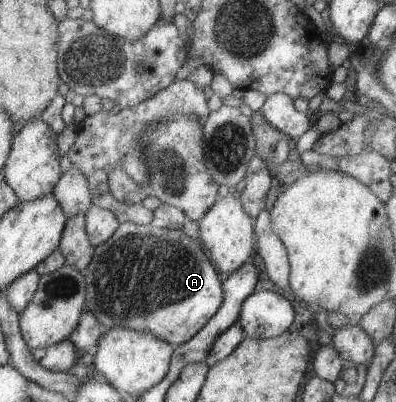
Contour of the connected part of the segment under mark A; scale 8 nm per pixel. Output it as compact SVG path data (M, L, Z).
M122 222L118 229L109 237L103 244L97 245L94 248L95 254L92 256L92 261L82 271L87 281L87 300L86 307L92 311L98 318L98 321L107 329L113 327L127 327L130 329L140 330L143 332L151 333L160 339L166 341L166 343L172 345L180 345L186 343L189 339L192 339L208 323L208 320L220 309L222 300L224 299L222 281L220 281L220 275L218 275L218 269L216 269L214 263L206 252L206 249L202 246L202 243L184 234L182 230L177 227L173 228L159 228L153 224L137 224L132 222Z

